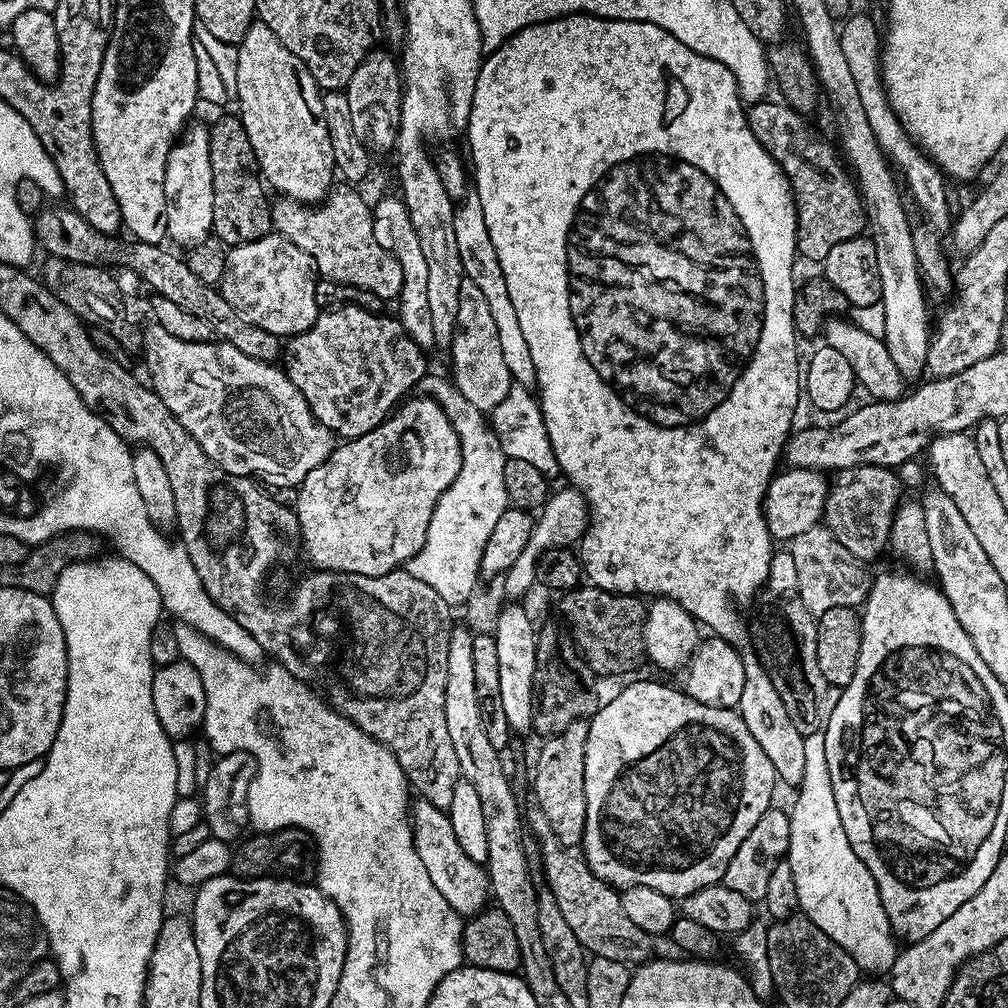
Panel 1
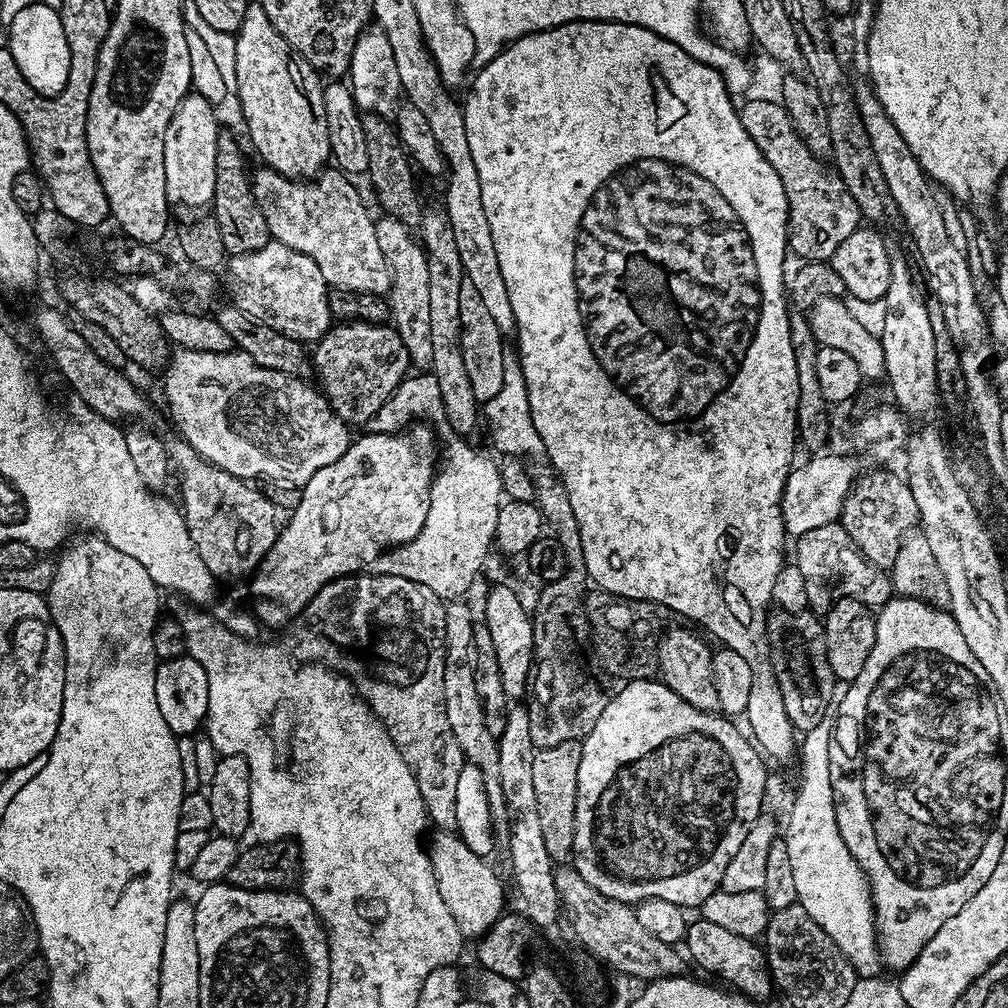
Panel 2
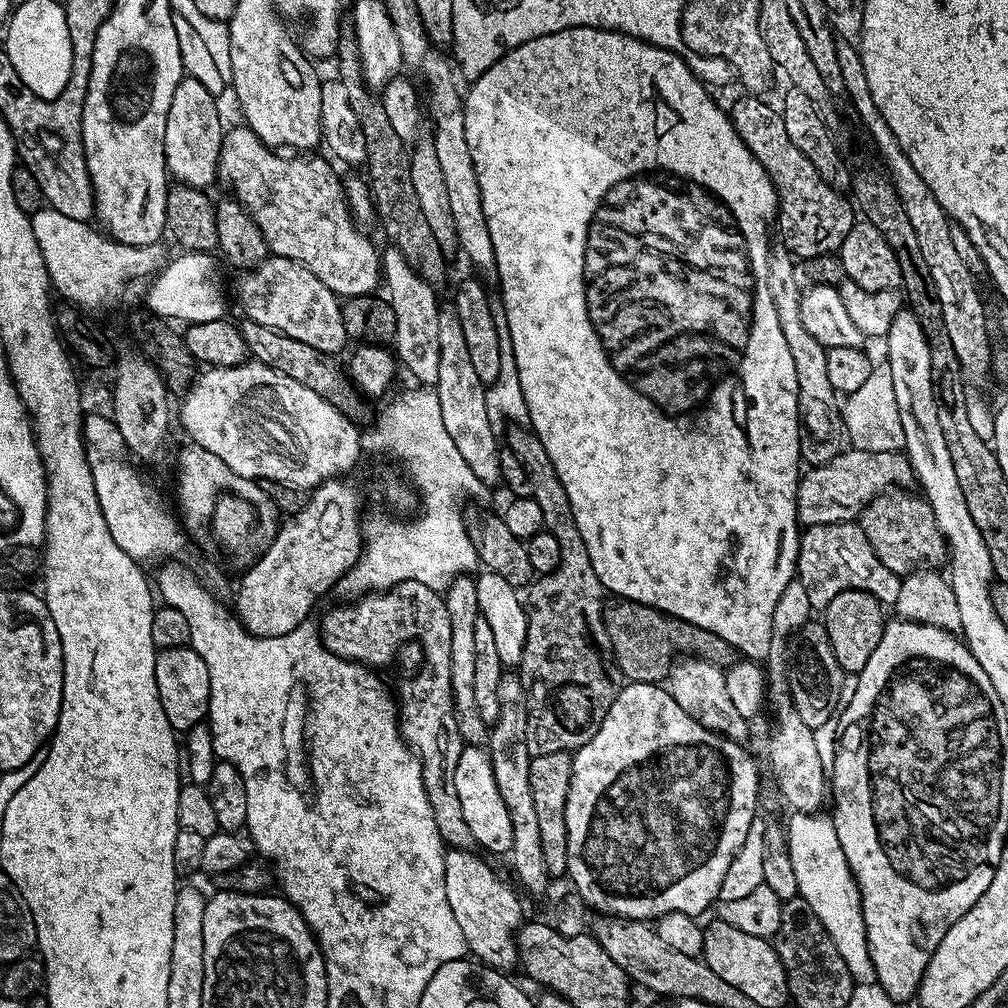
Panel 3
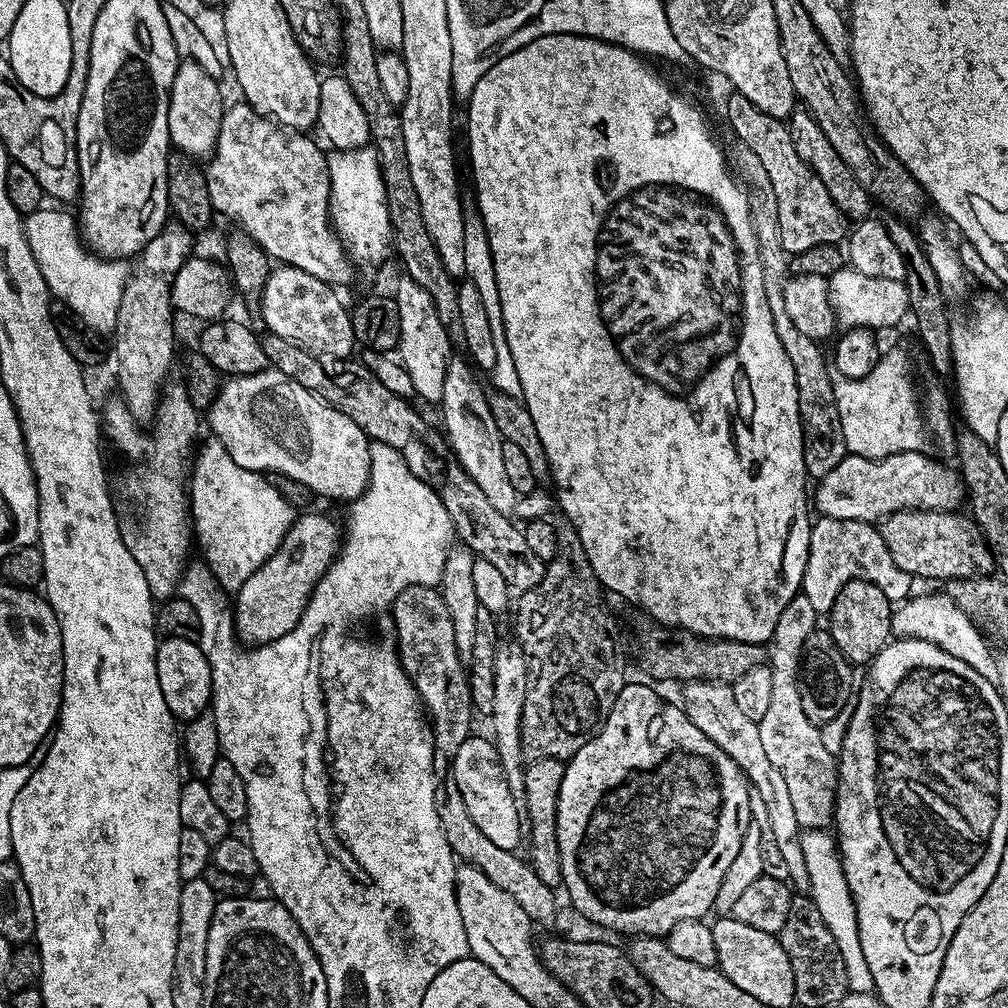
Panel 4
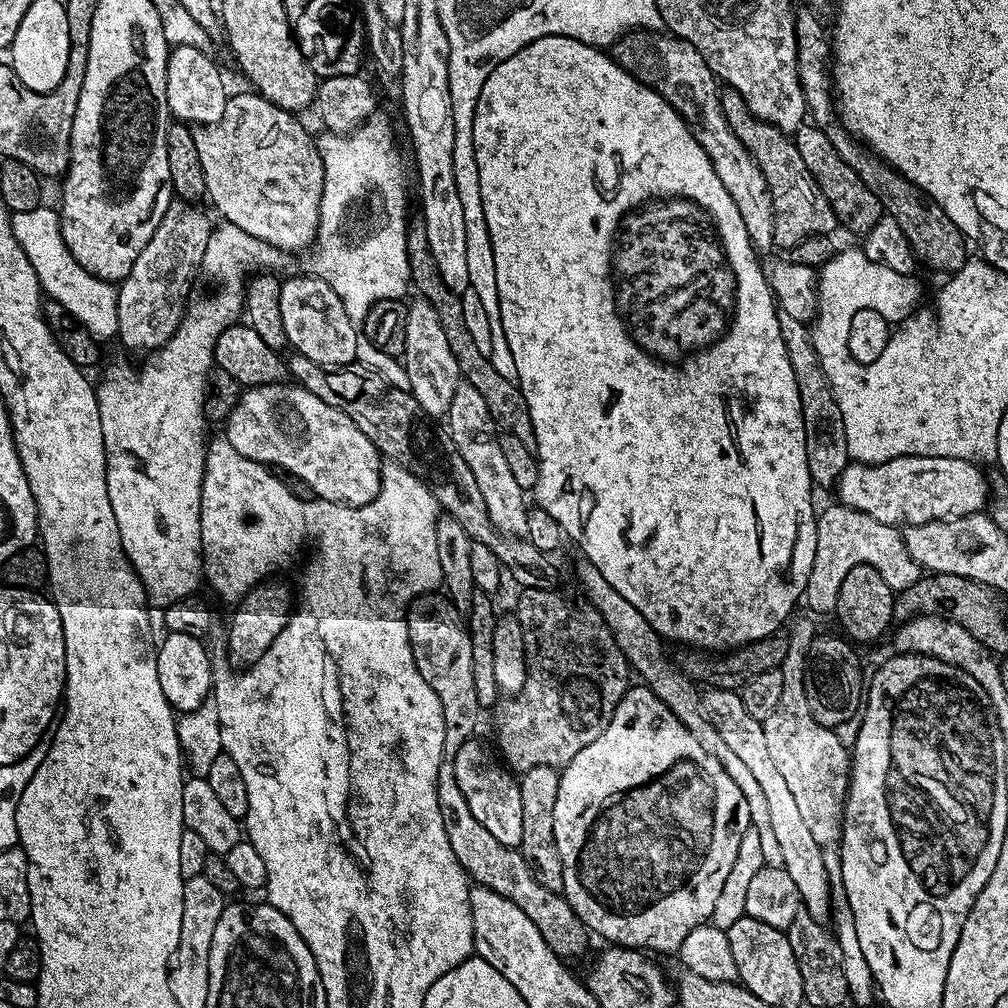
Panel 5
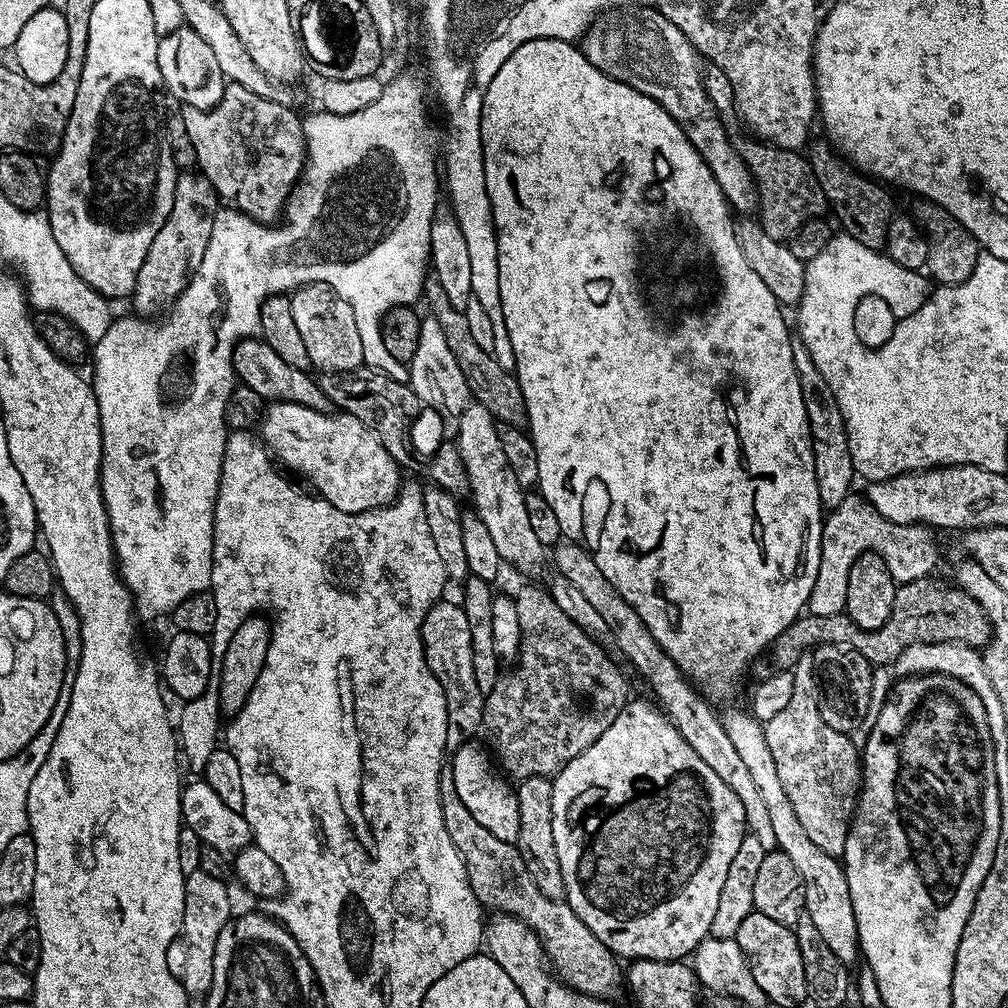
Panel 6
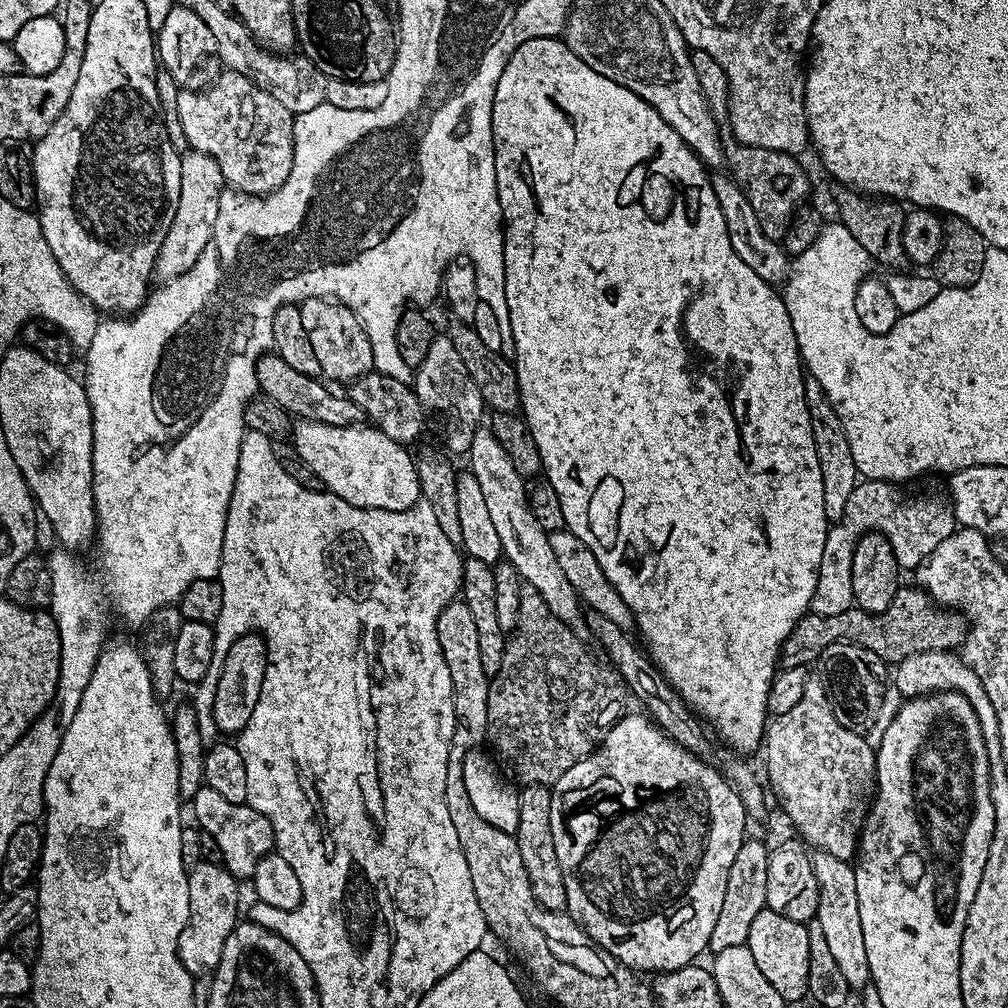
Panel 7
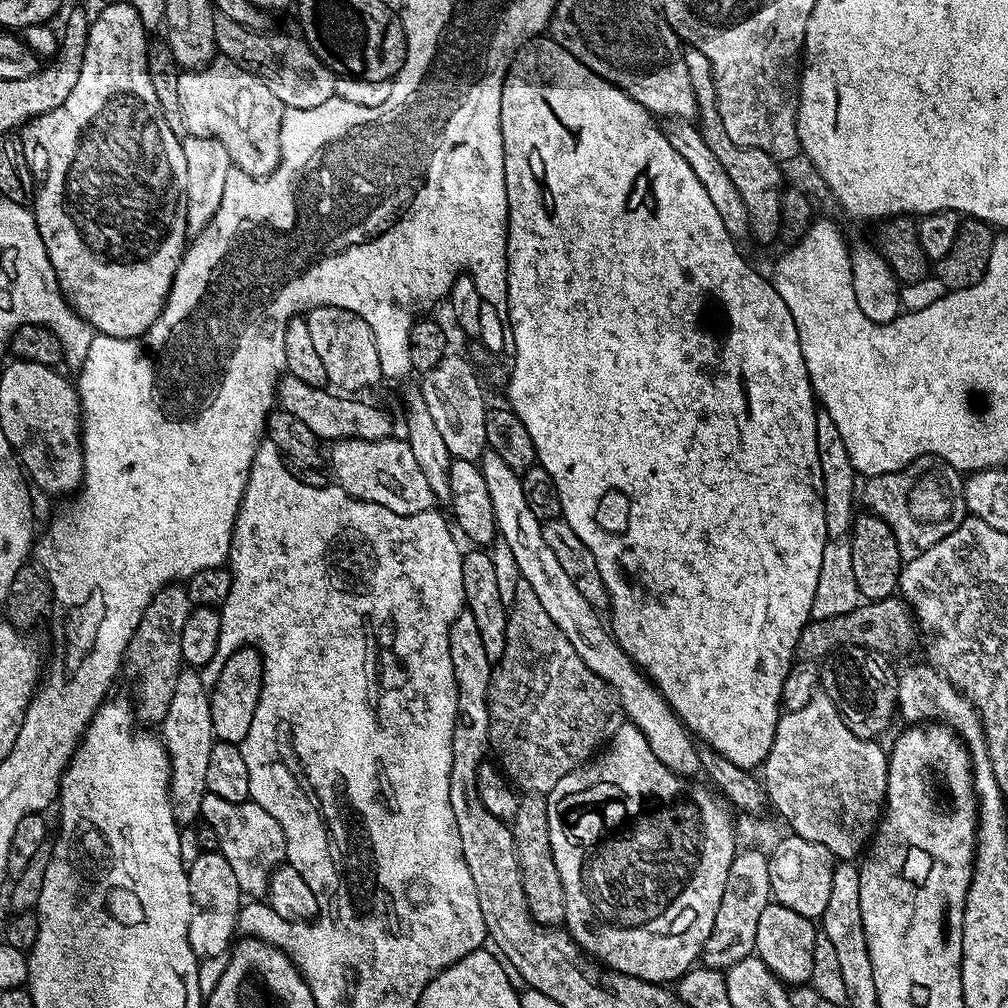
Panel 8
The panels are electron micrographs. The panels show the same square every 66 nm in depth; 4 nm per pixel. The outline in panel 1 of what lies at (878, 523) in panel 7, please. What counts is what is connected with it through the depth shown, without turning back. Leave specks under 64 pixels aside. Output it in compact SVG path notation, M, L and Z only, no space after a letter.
M817 526L798 534L790 542L790 551L798 569L798 598L813 616L818 618L826 610L834 610L834 606L856 608L867 600L870 580L864 577L865 565L849 554L828 527Z

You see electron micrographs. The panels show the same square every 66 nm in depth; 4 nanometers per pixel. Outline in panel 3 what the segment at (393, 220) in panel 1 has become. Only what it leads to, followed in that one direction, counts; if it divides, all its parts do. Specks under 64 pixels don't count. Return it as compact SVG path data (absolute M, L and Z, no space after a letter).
M385 247L382 252L382 280L388 284L386 298L391 302L396 319L394 352L399 363L408 367L415 383L420 386L434 386L438 382L438 338L436 337L437 289L424 281L412 269L410 262L402 258L397 248Z

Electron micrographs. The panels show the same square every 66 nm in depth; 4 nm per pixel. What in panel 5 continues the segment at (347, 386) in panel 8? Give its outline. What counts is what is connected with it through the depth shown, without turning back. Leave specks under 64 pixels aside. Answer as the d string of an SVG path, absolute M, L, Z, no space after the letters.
M304 274L304 277L289 275L281 283L278 310L282 310L282 326L286 326L288 344L297 353L305 355L310 362L326 369L339 368L353 363L356 356L357 325L352 323L348 305L334 294L334 290L319 276Z

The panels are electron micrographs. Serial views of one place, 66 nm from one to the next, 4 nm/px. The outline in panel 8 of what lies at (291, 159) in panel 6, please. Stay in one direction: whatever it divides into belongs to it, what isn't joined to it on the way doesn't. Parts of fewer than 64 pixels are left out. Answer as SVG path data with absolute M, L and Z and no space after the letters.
M213 58L202 68L181 71L178 97L191 135L220 140L239 171L259 178L268 176L280 165L285 107L264 79L249 68L227 58Z

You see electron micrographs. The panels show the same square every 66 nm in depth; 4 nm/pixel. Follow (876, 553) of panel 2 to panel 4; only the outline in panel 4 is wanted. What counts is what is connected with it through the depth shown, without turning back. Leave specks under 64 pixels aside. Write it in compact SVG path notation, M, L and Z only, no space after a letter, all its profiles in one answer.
M905 510L885 516L879 531L890 550L890 558L914 578L947 582L973 575L972 564L981 573L993 571L994 557L980 531L971 519L947 512L913 512Z

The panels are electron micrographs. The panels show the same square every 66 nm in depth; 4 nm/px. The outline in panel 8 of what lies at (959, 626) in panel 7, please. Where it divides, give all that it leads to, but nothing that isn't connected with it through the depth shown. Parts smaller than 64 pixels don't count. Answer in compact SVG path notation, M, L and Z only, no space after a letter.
M899 595L885 600L862 602L850 614L838 614L838 618L811 619L802 630L796 643L800 660L823 661L824 657L839 648L869 648L885 658L892 658L895 652L908 652L918 644L918 629L912 619L912 610Z

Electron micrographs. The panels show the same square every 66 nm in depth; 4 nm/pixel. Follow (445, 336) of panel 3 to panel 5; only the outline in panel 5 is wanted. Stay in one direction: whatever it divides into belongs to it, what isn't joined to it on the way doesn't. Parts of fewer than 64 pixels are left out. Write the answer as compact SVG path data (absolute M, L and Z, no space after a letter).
M466 382L457 383L452 392L450 410L446 417L446 427L453 435L454 444L463 461L470 466L475 481L482 492L486 510L489 511L490 522L502 535L526 537L526 518L529 505L524 504L525 489L518 486L513 478L505 456L502 455L502 446L495 422L490 418L490 410L486 410L486 398L474 390Z

